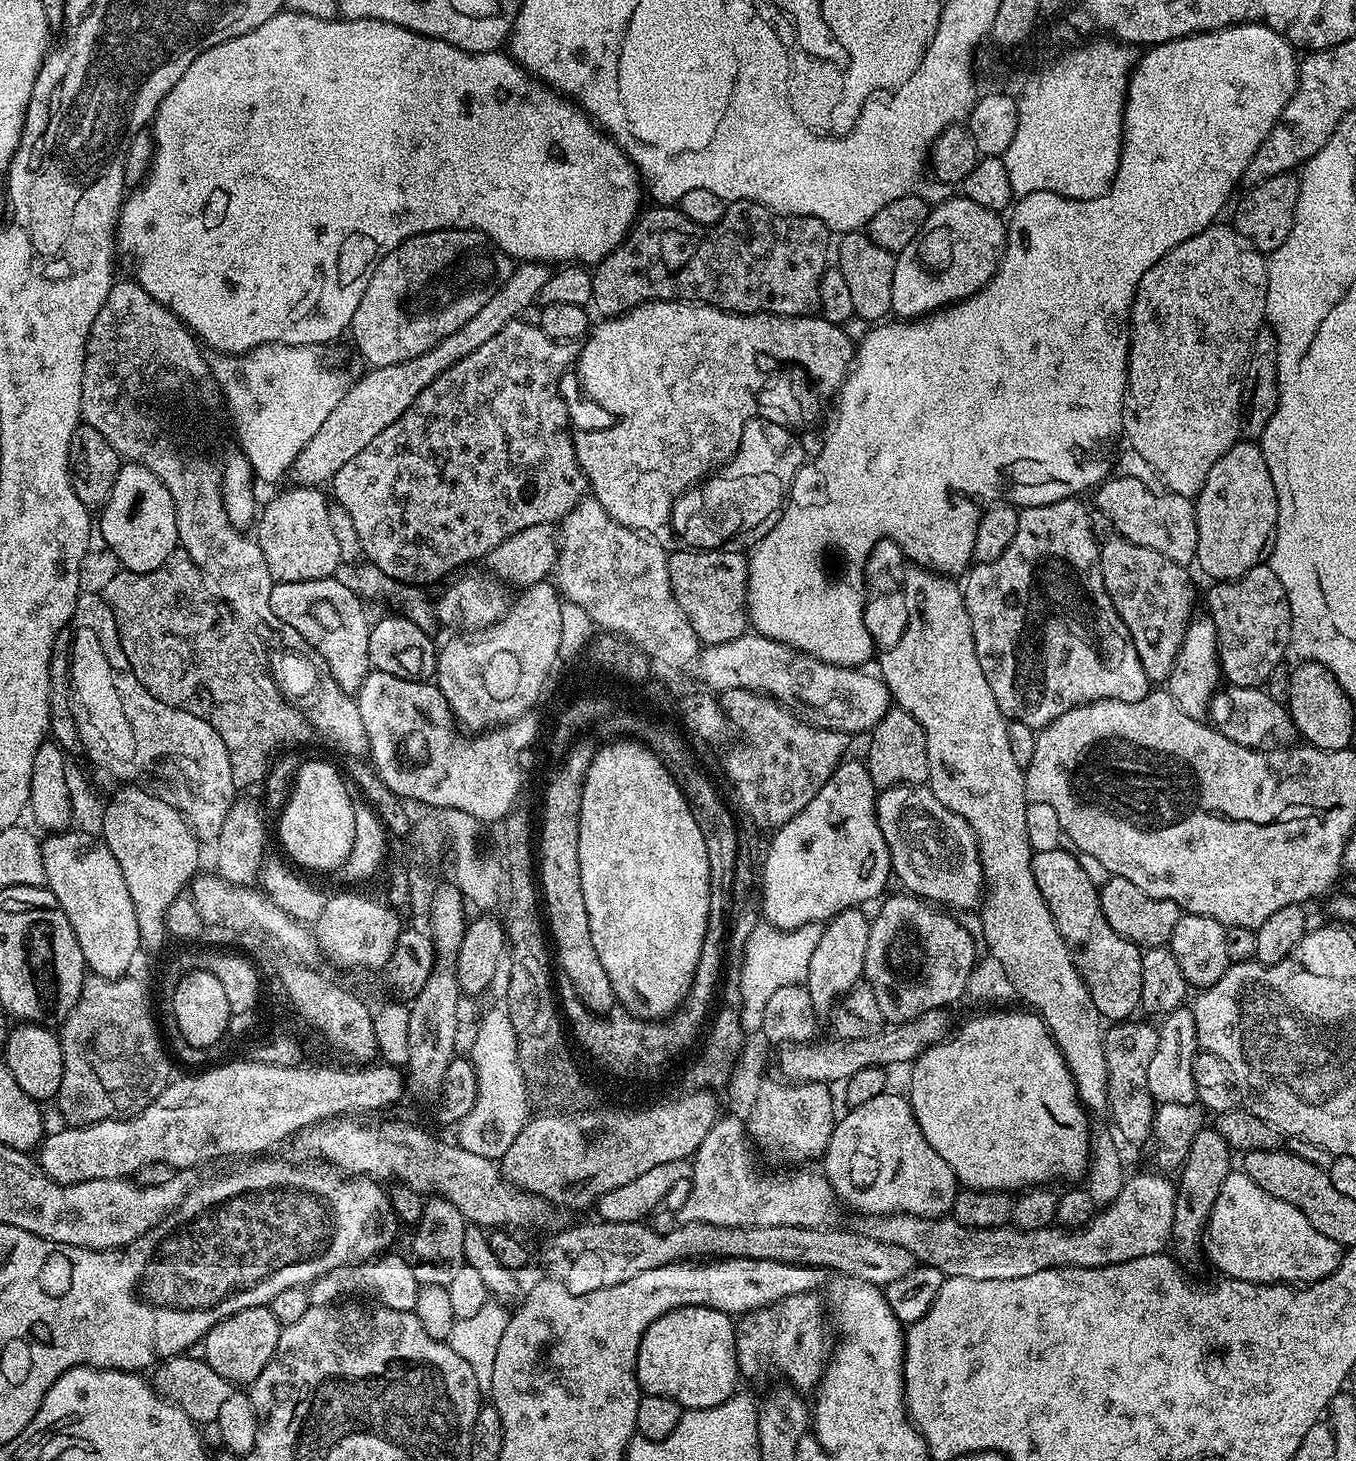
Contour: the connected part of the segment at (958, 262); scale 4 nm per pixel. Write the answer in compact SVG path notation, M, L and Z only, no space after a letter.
M962 194L942 201L937 208L935 205L914 242L896 256L892 312L907 322L974 295L998 270L1007 241L1008 229L1001 213L986 210Z

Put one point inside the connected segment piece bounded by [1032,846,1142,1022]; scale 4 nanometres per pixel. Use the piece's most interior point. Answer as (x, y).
(1111, 966)

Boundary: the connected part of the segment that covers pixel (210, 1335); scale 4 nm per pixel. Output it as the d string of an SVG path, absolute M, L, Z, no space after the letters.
M271 1307L241 1308L238 1314L211 1325L202 1341L202 1359L233 1386L250 1386L262 1374L266 1362L278 1346L282 1325L274 1318Z

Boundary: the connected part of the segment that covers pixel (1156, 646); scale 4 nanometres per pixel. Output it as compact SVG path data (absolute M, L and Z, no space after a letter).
M1119 534L1111 536L1111 538L1103 541L1103 543L1100 544L1100 569L1102 570L1104 585L1110 594L1110 602L1114 602L1114 610L1118 610L1118 614L1122 618L1122 622L1126 622L1126 630L1130 630L1130 638L1134 638L1134 650L1138 650L1138 658L1142 662L1142 670L1146 670L1149 681L1167 681L1170 670L1174 666L1174 658L1182 646L1184 635L1186 634L1186 630L1188 629L1189 624L1191 624L1192 617L1194 615L1192 603L1194 603L1196 600L1196 588L1194 585L1192 585L1191 578L1188 577L1189 569L1183 564L1175 564L1174 562L1170 562L1170 558L1166 558L1162 554L1158 554L1158 550L1150 550L1146 546L1138 546L1134 542L1124 539L1124 537Z

